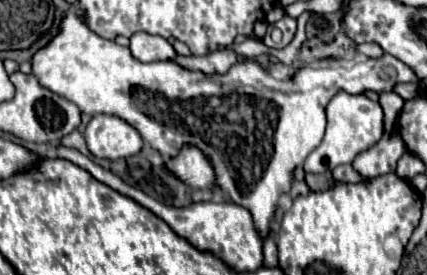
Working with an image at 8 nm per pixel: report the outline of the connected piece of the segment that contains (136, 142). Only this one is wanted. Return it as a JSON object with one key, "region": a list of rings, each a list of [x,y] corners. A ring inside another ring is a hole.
{"region":[[[98,114],[86,126],[86,146],[96,158],[128,158],[142,150],[142,136],[122,118]]]}

